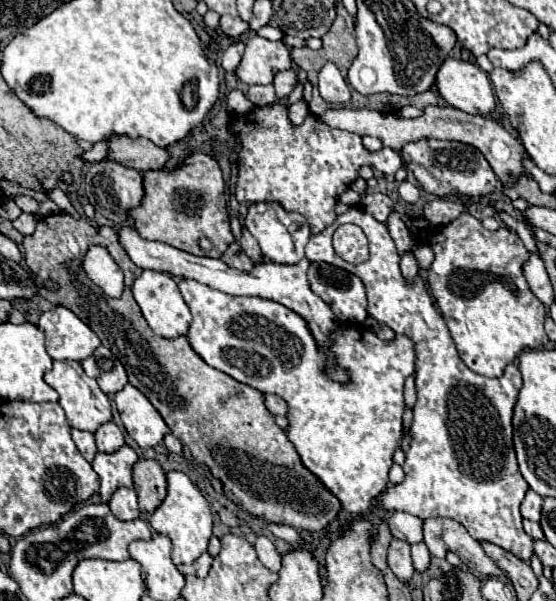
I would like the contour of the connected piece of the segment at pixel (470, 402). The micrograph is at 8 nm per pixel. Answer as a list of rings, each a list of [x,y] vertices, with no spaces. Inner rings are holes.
[[[350,207],[346,213],[338,215],[338,219],[320,235],[312,235],[306,245],[306,259],[310,263],[330,263],[344,267],[346,271],[358,275],[366,287],[368,295],[368,313],[378,323],[388,325],[396,333],[408,335],[416,345],[416,391],[418,401],[414,405],[414,421],[412,421],[412,445],[406,453],[406,479],[400,485],[394,485],[382,493],[382,507],[386,511],[406,511],[414,517],[428,519],[428,517],[450,517],[458,523],[462,523],[468,533],[478,541],[490,541],[512,555],[516,555],[522,561],[528,561],[532,557],[532,539],[522,529],[522,515],[520,515],[520,503],[524,499],[524,493],[528,491],[528,483],[524,481],[516,453],[512,443],[512,413],[518,399],[518,391],[522,387],[522,375],[516,365],[508,365],[504,375],[500,379],[484,377],[474,371],[470,371],[464,361],[460,359],[454,341],[450,337],[450,331],[434,307],[434,301],[428,293],[426,279],[422,275],[416,275],[412,283],[408,283],[402,277],[400,271],[400,255],[396,251],[396,245],[388,233],[388,227],[380,221],[376,221],[364,207]],[[354,223],[358,225],[370,243],[370,259],[360,265],[350,265],[344,259],[340,259],[332,249],[332,235],[338,229],[338,225]]]

